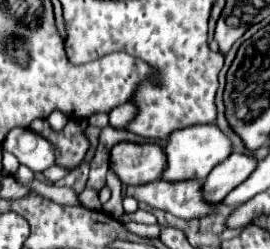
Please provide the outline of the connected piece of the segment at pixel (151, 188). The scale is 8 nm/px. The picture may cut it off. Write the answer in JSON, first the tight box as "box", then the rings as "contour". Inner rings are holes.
{"box":[127,180,213,220],"contour":[[[157,180],[143,186],[127,186],[127,196],[133,196],[137,202],[143,202],[151,208],[161,208],[185,220],[201,218],[213,208],[203,202],[201,182],[197,180],[183,180],[175,184]]]}

